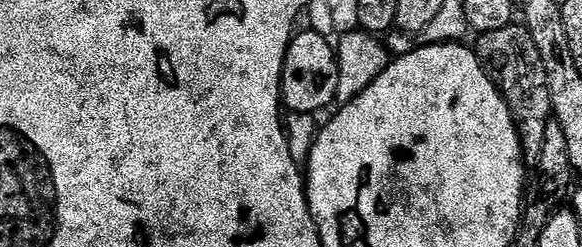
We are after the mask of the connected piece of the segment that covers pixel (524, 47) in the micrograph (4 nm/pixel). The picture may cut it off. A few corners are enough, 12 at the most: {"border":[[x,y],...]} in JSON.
{"border":[[514,23],[476,38],[536,163],[553,116],[535,39]]}

